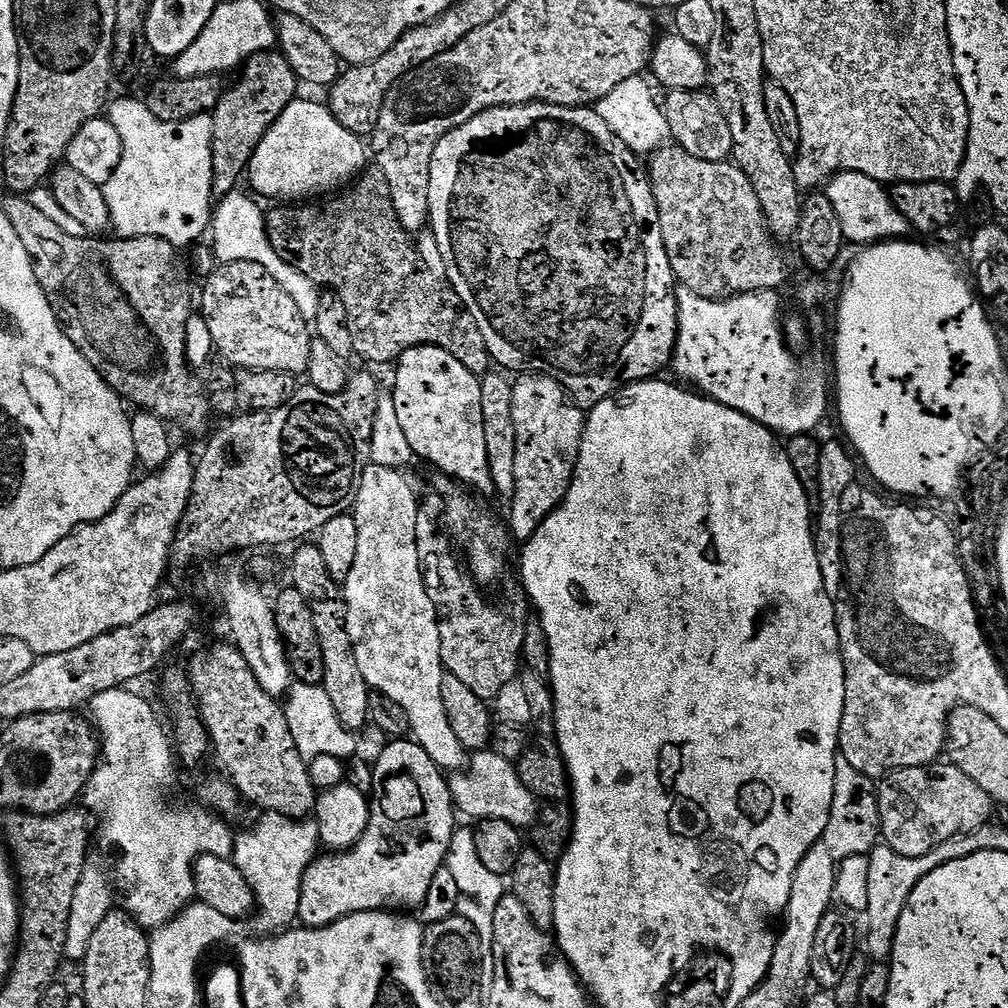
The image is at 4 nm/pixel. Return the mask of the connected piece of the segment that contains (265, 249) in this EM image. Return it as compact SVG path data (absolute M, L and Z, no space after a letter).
M244 190L231 192L217 203L220 205L217 206L216 217L212 220L212 241L210 241L210 247L217 261L229 264L245 260L262 266L262 270L271 274L274 282L278 282L278 286L282 286L282 290L286 290L286 294L294 298L294 306L298 306L302 318L314 322L318 318L321 289L310 278L306 278L306 274L302 274L293 264L289 264L276 253L268 237L265 209L257 208L255 204L257 201L247 191L245 192Z

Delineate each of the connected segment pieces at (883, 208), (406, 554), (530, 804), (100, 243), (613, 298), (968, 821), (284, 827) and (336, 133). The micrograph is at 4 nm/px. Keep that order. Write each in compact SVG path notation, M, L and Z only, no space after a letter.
M837 172L826 184L826 195L838 214L838 222L842 225L842 234L849 245L871 246L885 242L896 242L910 232L906 218L892 201L889 189L874 178L866 178L866 174L857 172Z
M370 462L360 476L354 505L358 522L358 558L354 558L354 570L350 570L350 578L346 578L342 585L346 626L354 646L354 658L358 658L358 667L369 689L386 694L397 702L410 718L410 734L416 743L426 750L441 771L456 772L465 767L466 750L462 742L458 742L442 700L446 669L442 662L440 620L424 585L424 570L418 554L418 495L408 485L404 474L403 471Z
M488 748L471 755L466 772L455 773L451 777L450 787L456 810L473 820L500 820L526 830L531 827L539 812L537 798L522 785L515 763Z
M8 194L5 197L2 210L10 218L14 230L18 230L18 238L22 238L22 246L26 246L30 258L34 261L38 282L42 286L50 306L56 311L56 319L62 325L64 333L70 338L70 342L74 342L74 346L78 346L81 354L100 371L105 382L125 401L131 402L133 400L137 404L135 406L137 409L153 412L156 416L163 418L165 422L185 420L192 428L202 427L208 420L210 407L205 389L192 377L192 372L188 369L188 319L192 316L192 280L194 281L194 276L190 271L190 264L186 256L180 253L183 251L177 245L166 242L157 236L139 236L129 240L123 238L104 240L108 238L85 238L84 236L66 234L66 230L62 230L62 226L58 226L58 222L54 222L46 214L42 214L40 204L37 201L32 201L32 198L24 194Z
M523 104L491 108L470 118L470 122L458 126L458 130L446 134L446 138L438 142L430 162L430 232L436 235L436 248L444 259L444 268L449 276L447 279L474 322L478 322L478 330L482 330L482 338L486 338L488 353L497 365L501 364L501 369L509 368L504 369L509 373L541 372L554 378L585 410L591 410L595 404L627 385L659 377L663 373L660 371L671 365L672 355L676 353L680 329L678 281L672 273L670 258L662 242L662 226L652 184L640 160L641 157L631 152L626 142L622 142L622 138L618 138L618 134L614 134L606 122L602 122L595 107Z
M947 762L925 768L903 768L879 781L876 793L883 843L906 858L922 858L938 846L985 828L994 816L994 802L958 766Z
M264 812L261 817L252 832L235 837L234 862L256 895L256 908L264 915L265 926L284 930L297 923L302 878L321 851L320 831L312 818L292 820L277 812Z
M297 98L290 106L286 106L284 113L273 122L260 145L256 147L252 161L248 164L246 180L247 183L252 183L251 191L257 197L277 196L280 199L277 201L280 202L300 202L305 198L320 198L343 189L365 171L369 160L370 152L365 141L350 134L350 130L346 130L346 126L342 126L342 122L334 118L327 103L320 101L319 104L316 100Z

